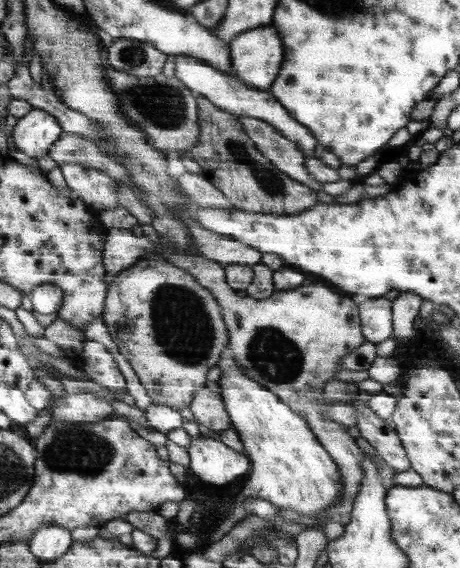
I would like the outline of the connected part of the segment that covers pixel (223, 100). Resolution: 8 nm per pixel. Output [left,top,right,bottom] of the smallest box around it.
[174,55,317,157]

